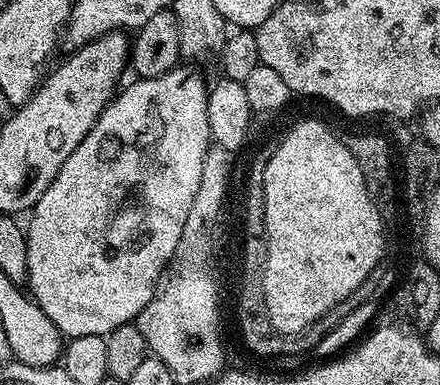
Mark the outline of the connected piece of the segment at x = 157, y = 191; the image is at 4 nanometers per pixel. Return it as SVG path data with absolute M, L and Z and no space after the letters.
M179 65L173 67L168 73L151 79L135 78L134 83L127 82L107 103L100 117L92 125L92 129L76 145L72 157L60 165L52 185L44 189L44 197L36 201L36 205L29 212L30 227L25 228L26 244L28 245L28 284L29 294L34 303L48 313L52 325L61 331L63 336L75 339L89 335L106 336L125 323L137 320L139 313L152 301L160 287L160 280L165 276L170 259L176 253L176 245L180 241L180 233L184 233L184 221L188 221L188 212L192 209L192 201L196 201L196 189L200 189L200 173L204 171L204 157L212 146L210 130L208 129L208 79L197 71L197 66Z

